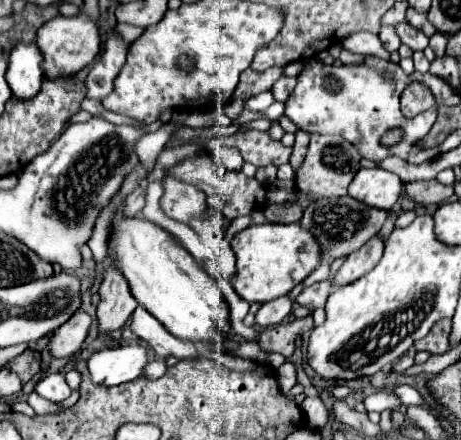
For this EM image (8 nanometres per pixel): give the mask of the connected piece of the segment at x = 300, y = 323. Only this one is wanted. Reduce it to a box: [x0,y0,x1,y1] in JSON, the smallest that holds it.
[259,311,313,355]

